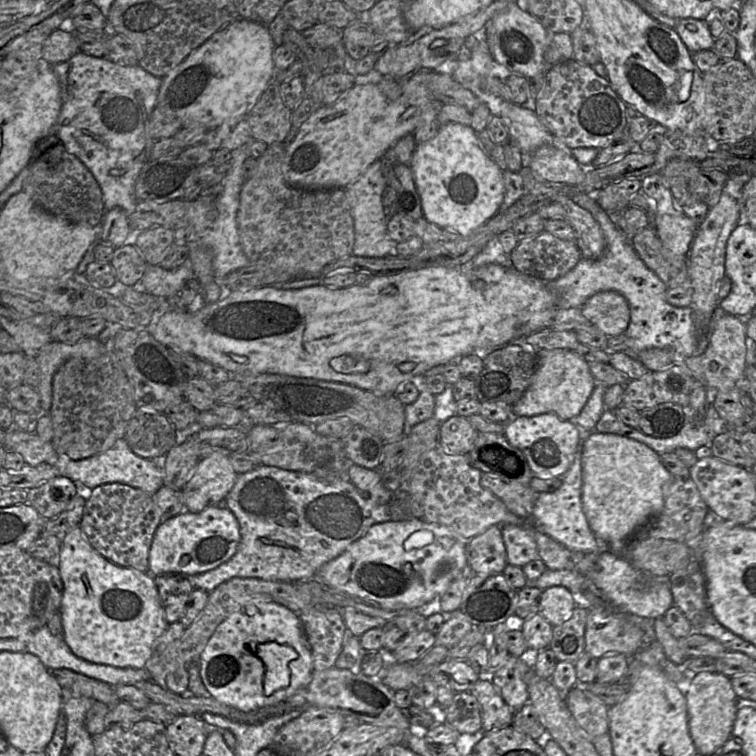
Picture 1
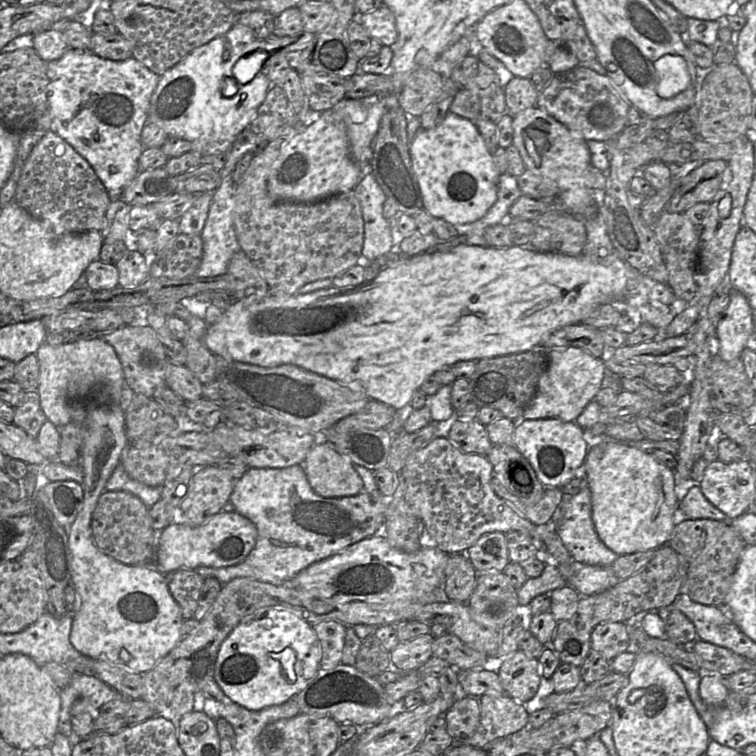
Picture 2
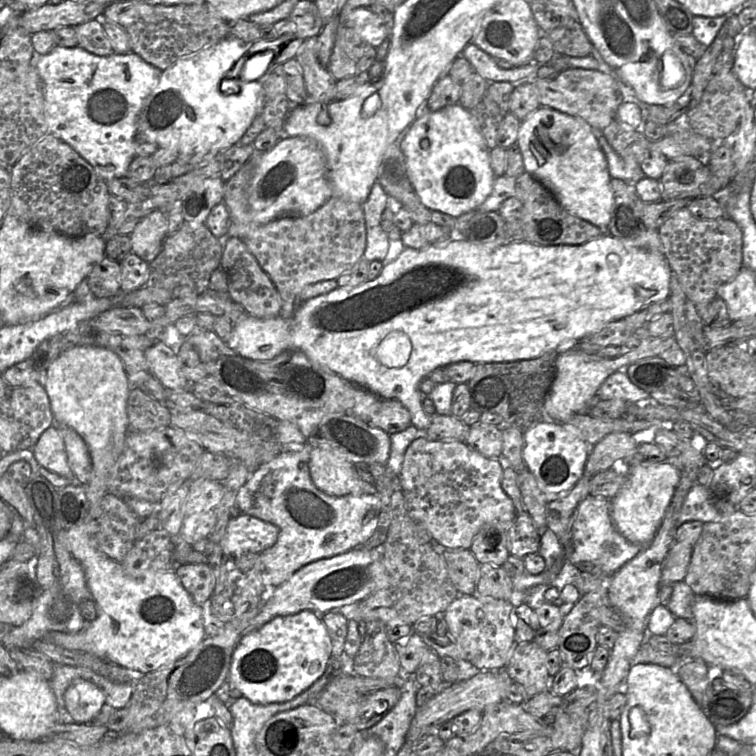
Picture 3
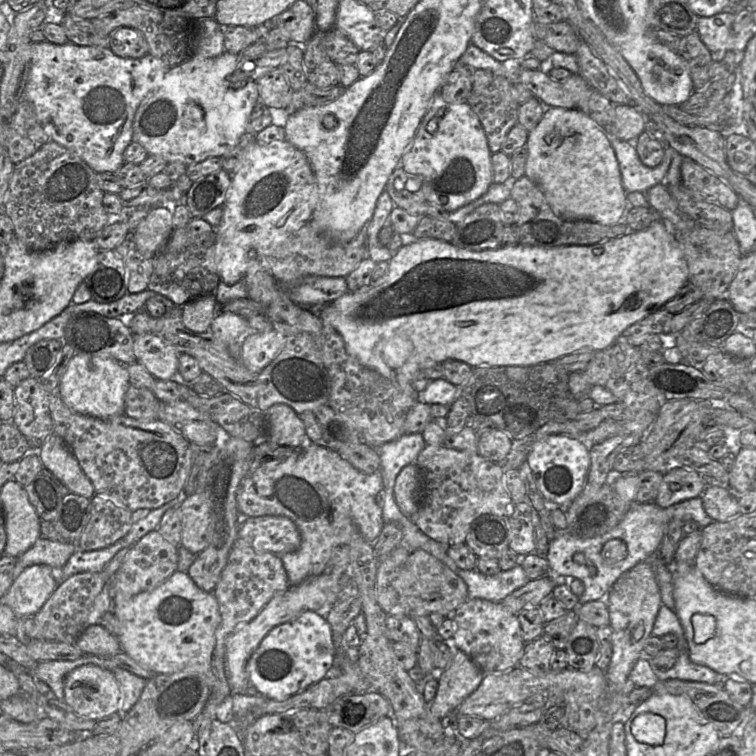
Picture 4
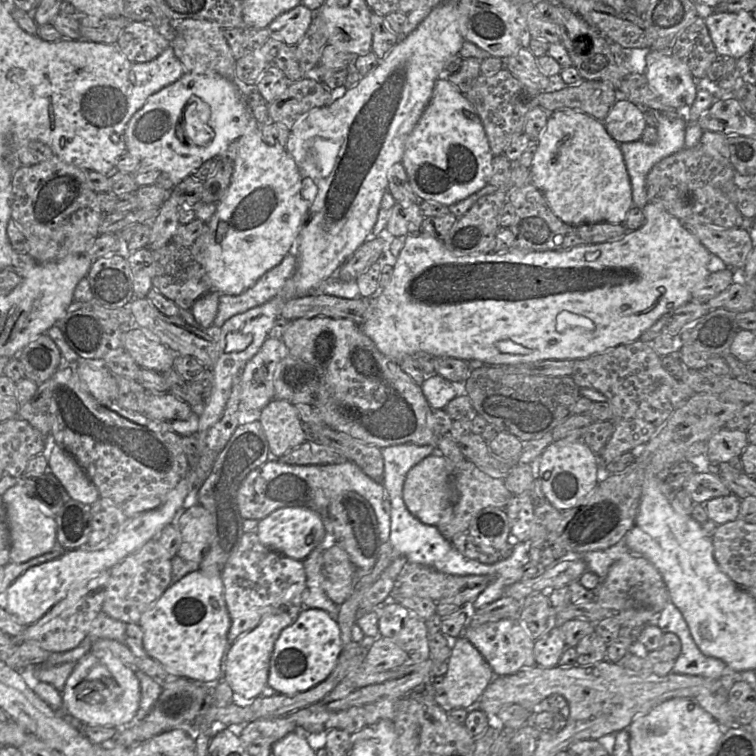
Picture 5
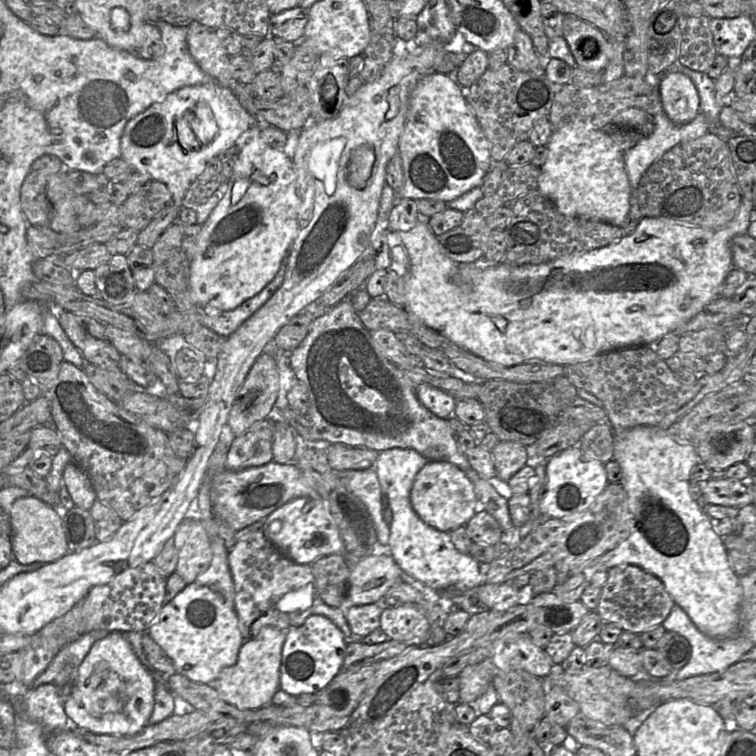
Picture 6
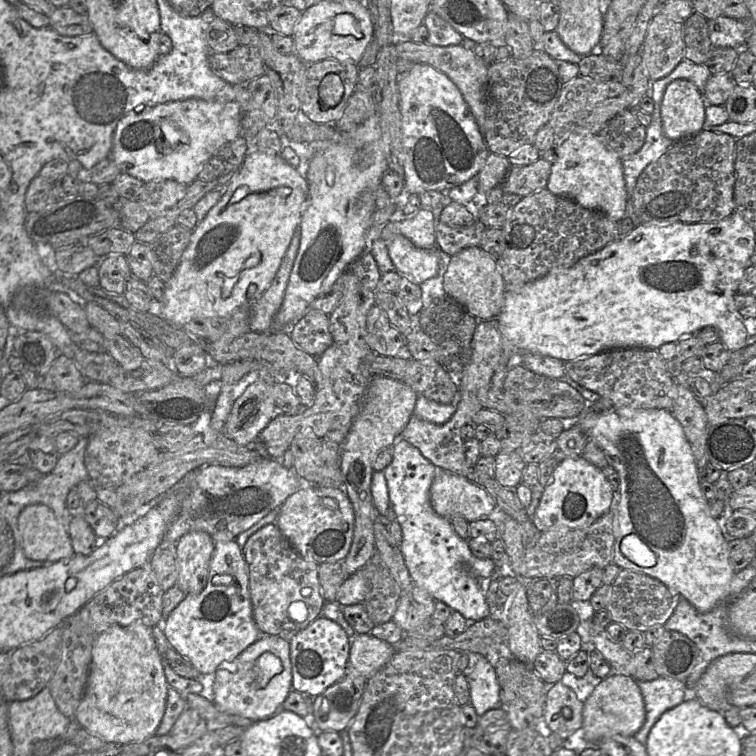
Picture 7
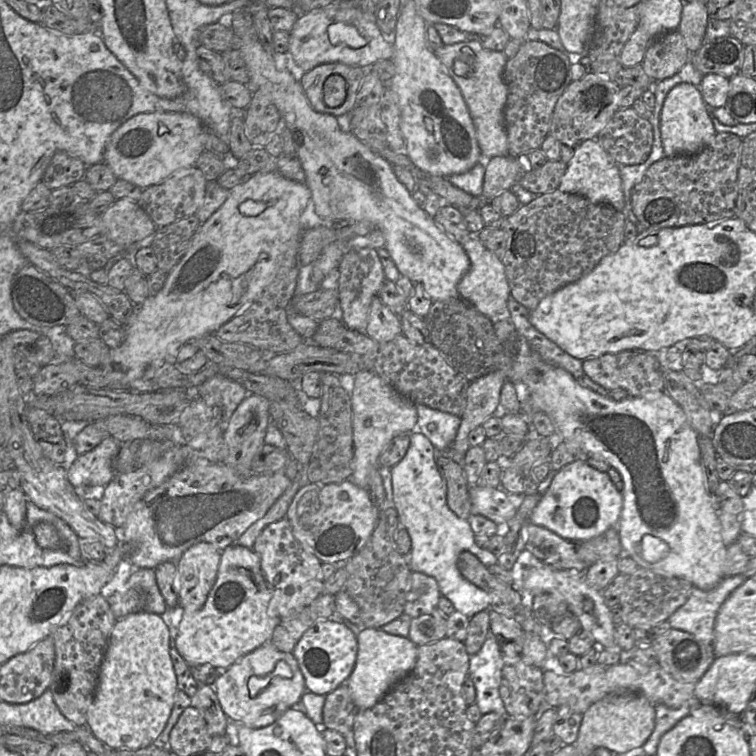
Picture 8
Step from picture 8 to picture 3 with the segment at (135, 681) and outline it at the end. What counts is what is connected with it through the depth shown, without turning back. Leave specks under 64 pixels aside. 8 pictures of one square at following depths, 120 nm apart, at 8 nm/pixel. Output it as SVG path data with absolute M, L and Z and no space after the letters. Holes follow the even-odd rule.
M78 678L66 689L64 700L73 721L86 724L100 712L105 704L106 695L96 684Z

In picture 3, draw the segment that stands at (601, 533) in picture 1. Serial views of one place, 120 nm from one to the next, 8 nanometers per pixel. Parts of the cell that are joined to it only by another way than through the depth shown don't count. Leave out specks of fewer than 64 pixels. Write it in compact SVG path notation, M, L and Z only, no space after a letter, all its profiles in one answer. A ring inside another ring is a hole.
M667 462L630 466L625 482L611 499L611 518L616 530L629 542L649 544L655 537L680 481L680 471Z

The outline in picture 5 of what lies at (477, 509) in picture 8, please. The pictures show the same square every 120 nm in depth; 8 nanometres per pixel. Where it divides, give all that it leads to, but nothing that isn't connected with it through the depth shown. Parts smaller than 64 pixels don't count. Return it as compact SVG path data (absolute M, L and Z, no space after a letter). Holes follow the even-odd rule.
M439 452L424 458L407 473L403 485L403 501L407 510L422 523L436 526L444 515L444 510L451 506L454 500L452 465Z

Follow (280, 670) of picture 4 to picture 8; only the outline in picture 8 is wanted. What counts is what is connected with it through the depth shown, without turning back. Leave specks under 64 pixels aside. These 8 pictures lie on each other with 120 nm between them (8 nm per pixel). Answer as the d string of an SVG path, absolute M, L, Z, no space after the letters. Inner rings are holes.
M320 620L310 627L292 651L305 680L306 691L327 695L346 683L358 653L357 636L343 623Z

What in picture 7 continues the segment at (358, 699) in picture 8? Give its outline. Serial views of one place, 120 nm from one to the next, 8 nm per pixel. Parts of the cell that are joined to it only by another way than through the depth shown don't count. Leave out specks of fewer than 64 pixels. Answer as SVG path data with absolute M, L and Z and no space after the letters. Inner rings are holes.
M355 634L352 644L347 672L356 671L366 679L381 669L395 653L395 645L391 645L370 634Z

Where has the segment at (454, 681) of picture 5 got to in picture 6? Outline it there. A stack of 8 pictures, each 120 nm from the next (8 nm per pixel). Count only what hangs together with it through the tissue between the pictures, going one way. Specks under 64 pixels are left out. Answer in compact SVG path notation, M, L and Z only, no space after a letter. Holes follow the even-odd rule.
M491 660L465 667L458 675L460 679L459 703L470 704L482 696L492 685L496 670Z

